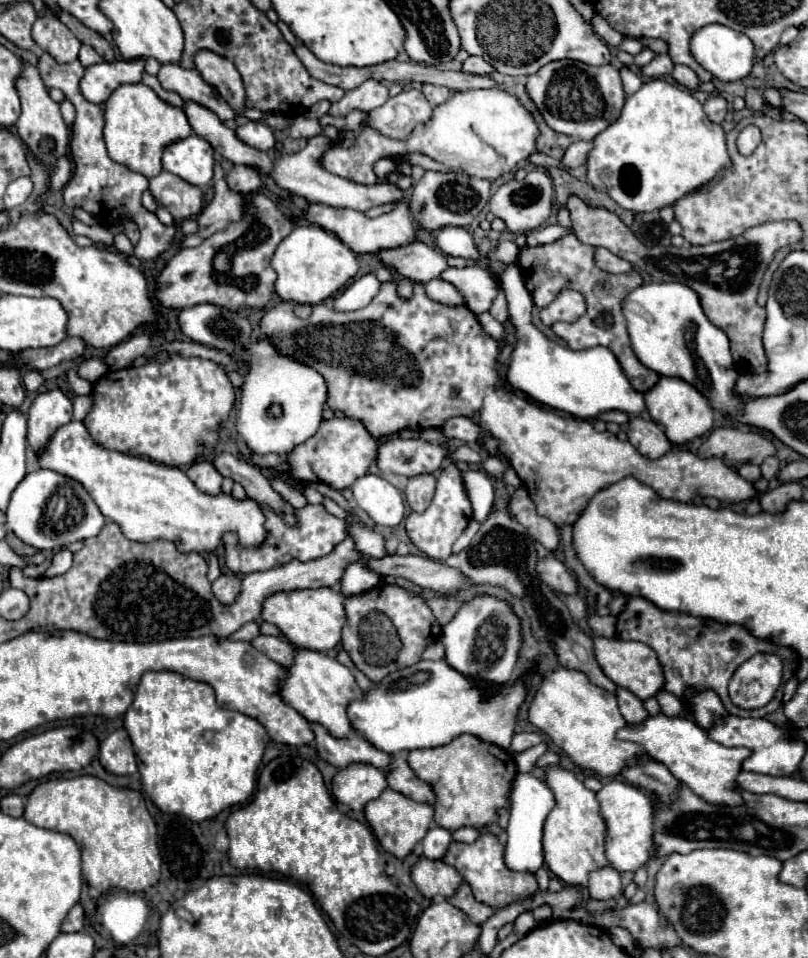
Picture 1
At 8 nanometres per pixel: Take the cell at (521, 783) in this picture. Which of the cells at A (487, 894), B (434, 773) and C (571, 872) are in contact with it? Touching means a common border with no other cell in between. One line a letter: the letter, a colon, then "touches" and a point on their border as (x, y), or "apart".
A: touches (510, 868)
B: touches (510, 789)
C: touches (546, 818)

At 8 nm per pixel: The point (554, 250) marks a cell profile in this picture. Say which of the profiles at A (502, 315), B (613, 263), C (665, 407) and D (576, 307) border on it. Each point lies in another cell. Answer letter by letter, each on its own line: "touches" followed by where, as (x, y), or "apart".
A: apart
B: touches (605, 270)
C: touches (652, 385)
D: touches (556, 297)

